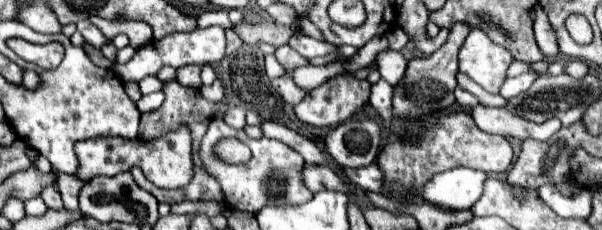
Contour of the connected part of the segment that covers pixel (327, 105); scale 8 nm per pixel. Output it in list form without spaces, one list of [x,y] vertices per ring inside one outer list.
[[[341,74],[335,76],[331,80],[327,80],[325,84],[313,88],[297,106],[295,106],[295,114],[301,122],[309,124],[309,126],[317,126],[317,128],[327,128],[327,126],[339,126],[341,122],[349,120],[353,114],[357,114],[359,110],[363,110],[363,106],[369,100],[369,90],[371,84],[369,80],[359,80],[355,78],[355,74]]]

